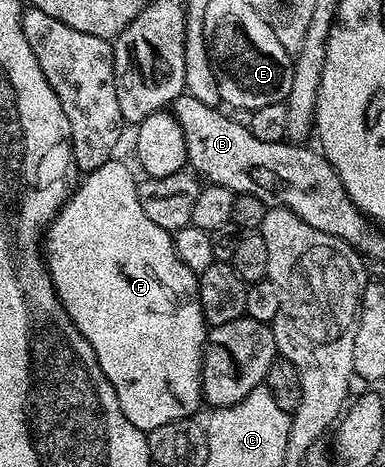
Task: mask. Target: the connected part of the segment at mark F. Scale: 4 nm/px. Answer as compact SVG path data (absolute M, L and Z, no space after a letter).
M111 160L103 164L100 168L89 171L74 187L66 203L62 206L62 211L54 217L44 234L44 261L47 270L50 271L50 279L55 290L58 291L58 298L62 301L66 314L74 323L75 328L85 336L92 344L96 352L96 360L104 372L106 379L112 384L116 392L116 400L120 400L120 408L136 428L143 432L149 432L160 428L160 424L168 424L172 420L181 418L193 418L199 412L198 405L203 405L201 370L203 350L206 348L208 323L202 305L198 303L198 275L193 274L189 268L180 260L180 256L174 247L174 239L171 231L160 228L160 224L152 224L148 216L144 216L142 207L142 195L139 183L134 183L135 171L125 166L122 162Z

